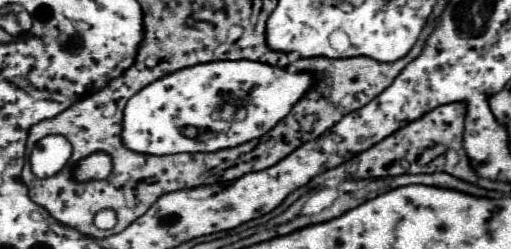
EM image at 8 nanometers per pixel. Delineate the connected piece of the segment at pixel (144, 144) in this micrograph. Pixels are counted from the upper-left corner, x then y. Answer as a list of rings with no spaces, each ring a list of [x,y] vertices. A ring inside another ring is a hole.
[[[212,61],[212,63],[200,63],[200,65],[192,65],[180,71],[174,71],[166,77],[160,77],[158,81],[150,83],[148,87],[144,87],[142,91],[138,91],[124,109],[124,121],[122,121],[122,141],[128,149],[132,151],[140,151],[140,153],[150,153],[150,155],[170,155],[170,153],[198,153],[198,151],[220,151],[220,149],[228,149],[228,147],[238,147],[246,141],[258,139],[264,133],[268,133],[280,119],[284,119],[290,113],[290,105],[298,103],[304,95],[304,91],[310,89],[310,85],[314,85],[314,77],[310,77],[310,73],[290,73],[288,69],[282,67],[274,67],[274,65],[266,65],[260,61]],[[254,87],[262,87],[262,107],[246,107],[246,105],[238,105],[236,111],[240,111],[238,115],[224,119],[218,117],[218,103],[228,103],[230,95],[242,97],[248,93],[248,89]],[[184,127],[196,127],[198,131],[212,131],[212,137],[208,141],[202,141],[200,137],[186,137],[182,133]]]

